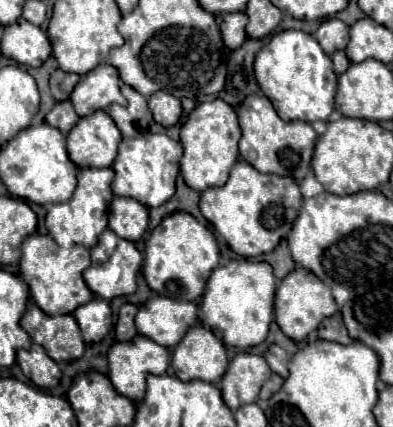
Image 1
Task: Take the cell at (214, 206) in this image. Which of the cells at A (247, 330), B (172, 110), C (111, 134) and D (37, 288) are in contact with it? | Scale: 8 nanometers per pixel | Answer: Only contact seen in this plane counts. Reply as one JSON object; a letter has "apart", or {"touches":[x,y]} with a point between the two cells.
{"A":{"touches":[250,258]},"B":"apart","C":"apart","D":"apart"}

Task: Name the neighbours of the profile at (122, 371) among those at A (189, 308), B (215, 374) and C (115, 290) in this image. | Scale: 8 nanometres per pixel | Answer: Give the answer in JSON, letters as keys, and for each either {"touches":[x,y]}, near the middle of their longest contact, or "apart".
{"A":{"touches":[154,341]},"B":{"touches":[170,359]},"C":"apart"}

